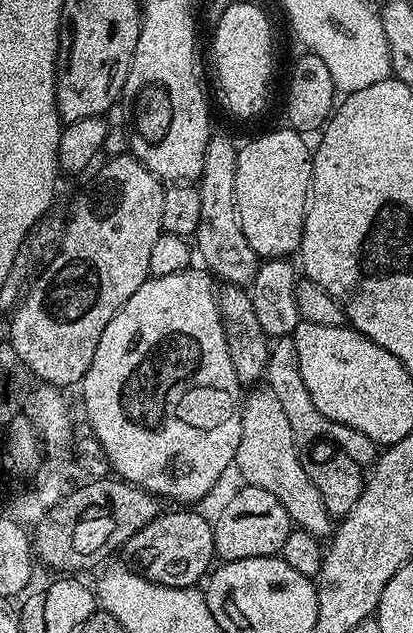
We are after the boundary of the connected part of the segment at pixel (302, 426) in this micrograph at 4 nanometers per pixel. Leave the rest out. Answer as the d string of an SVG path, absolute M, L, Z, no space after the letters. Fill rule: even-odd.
M290 336L278 338L270 346L270 357L265 374L266 383L266 388L281 402L285 416L289 419L289 427L293 427L296 442L332 441L338 452L349 455L349 459L353 459L353 463L364 467L374 466L375 462L379 460L380 446L376 445L373 439L369 439L369 435L348 425L325 419L325 415L321 415L321 411L317 411L317 407L313 407L313 399L309 399L309 391L305 391L305 379L301 379L301 363L297 355L297 347Z

